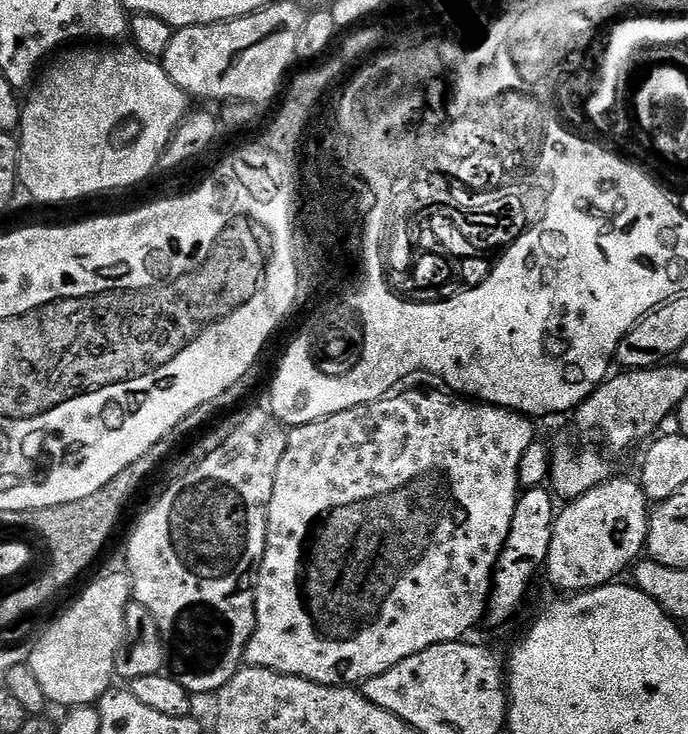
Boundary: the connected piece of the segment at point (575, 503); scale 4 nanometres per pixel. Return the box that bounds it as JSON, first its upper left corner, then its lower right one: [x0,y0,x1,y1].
[543,479,650,594]

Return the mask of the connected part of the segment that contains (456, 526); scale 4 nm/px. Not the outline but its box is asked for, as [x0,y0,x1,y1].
[244,390,524,688]

